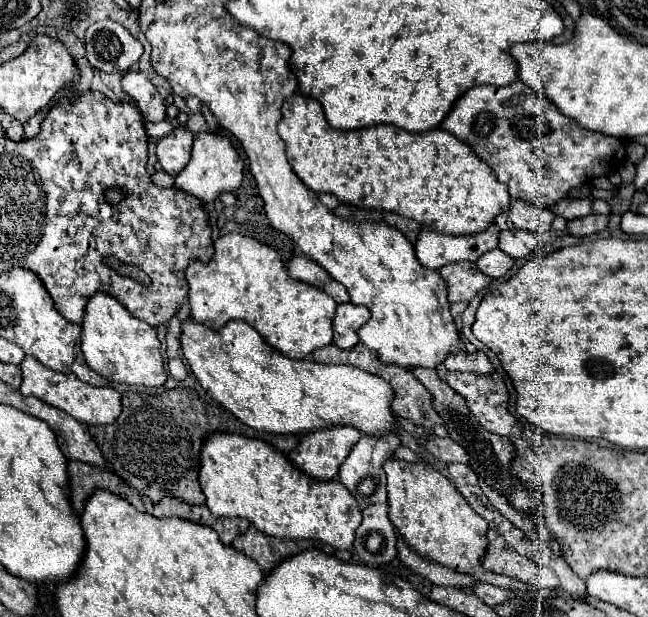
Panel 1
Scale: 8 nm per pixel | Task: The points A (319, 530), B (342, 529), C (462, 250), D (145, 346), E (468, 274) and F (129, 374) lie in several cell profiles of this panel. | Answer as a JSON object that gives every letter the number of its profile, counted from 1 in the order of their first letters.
{"A":1,"B":1,"C":2,"D":3,"E":4,"F":3}

